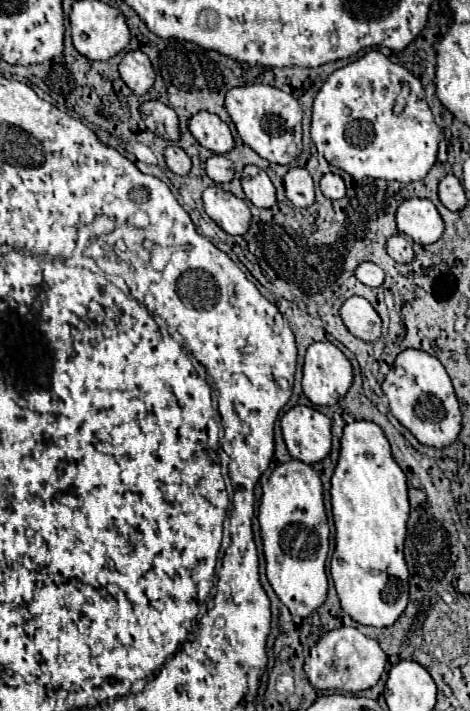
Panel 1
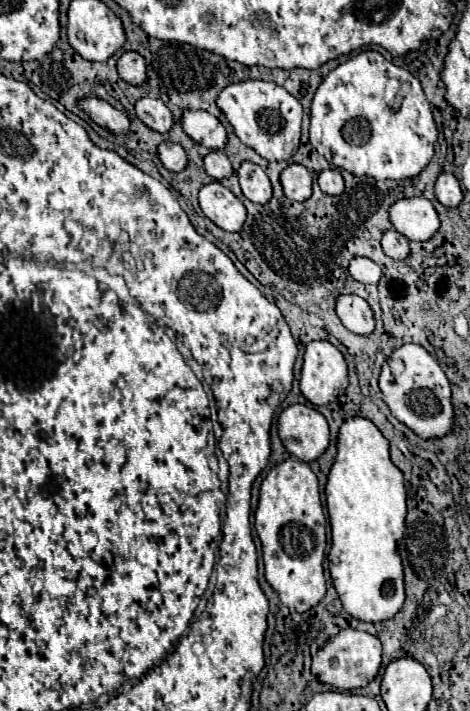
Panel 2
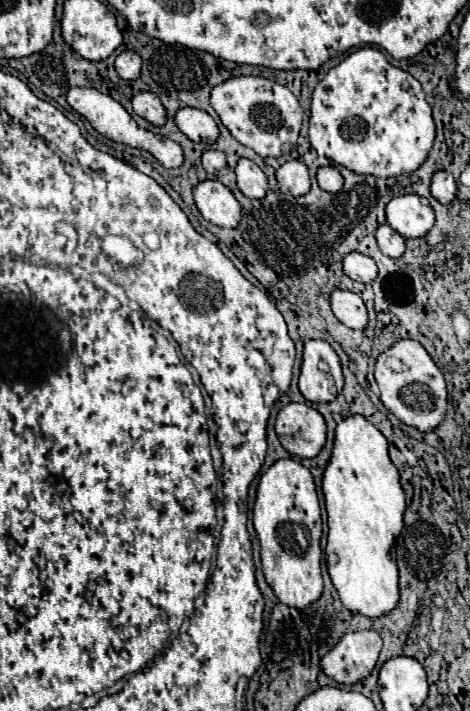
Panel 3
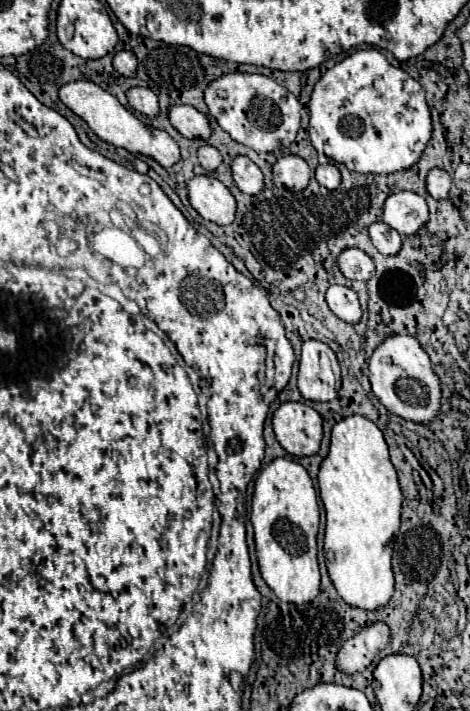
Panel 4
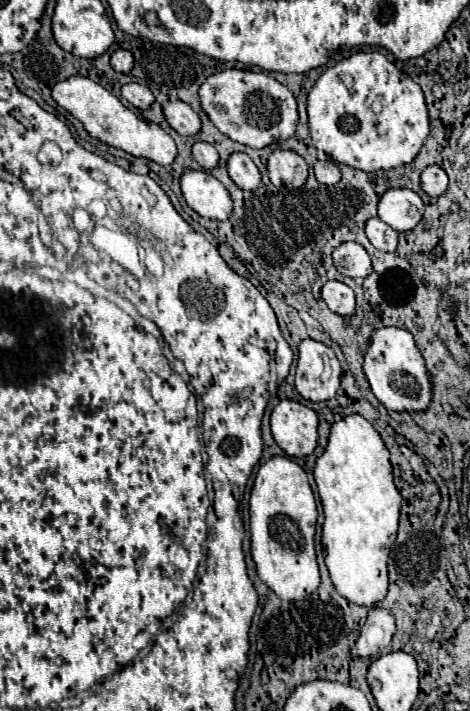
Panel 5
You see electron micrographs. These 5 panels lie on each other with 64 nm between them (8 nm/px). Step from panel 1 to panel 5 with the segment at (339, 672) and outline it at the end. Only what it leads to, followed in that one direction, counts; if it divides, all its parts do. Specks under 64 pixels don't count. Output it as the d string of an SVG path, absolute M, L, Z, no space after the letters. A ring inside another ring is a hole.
M370 608L368 620L362 626L360 638L350 648L352 658L370 658L380 652L380 648L386 648L392 640L392 634L396 632L394 618L384 608Z

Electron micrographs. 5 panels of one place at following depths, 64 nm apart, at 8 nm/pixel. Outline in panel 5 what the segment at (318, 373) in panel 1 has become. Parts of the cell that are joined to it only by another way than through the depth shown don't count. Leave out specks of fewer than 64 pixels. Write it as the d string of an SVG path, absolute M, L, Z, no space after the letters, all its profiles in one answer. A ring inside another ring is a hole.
M306 338L298 346L298 368L296 368L296 390L304 400L310 402L324 402L336 394L340 388L340 362L328 346L322 342L316 342L312 338ZM326 360L330 366L330 378L324 378L326 372Z

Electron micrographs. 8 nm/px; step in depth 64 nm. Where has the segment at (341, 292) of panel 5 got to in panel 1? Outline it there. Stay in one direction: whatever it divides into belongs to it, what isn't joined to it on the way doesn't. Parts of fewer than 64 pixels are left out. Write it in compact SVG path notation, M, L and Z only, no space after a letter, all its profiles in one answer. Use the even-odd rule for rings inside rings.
M352 296L342 304L342 320L346 328L364 342L376 342L382 336L382 320L372 304L360 296Z

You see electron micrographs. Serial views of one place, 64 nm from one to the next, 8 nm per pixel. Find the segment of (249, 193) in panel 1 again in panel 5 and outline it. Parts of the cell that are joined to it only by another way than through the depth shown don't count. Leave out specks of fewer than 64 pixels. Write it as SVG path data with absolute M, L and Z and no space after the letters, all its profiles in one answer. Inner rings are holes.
M234 152L228 160L228 174L236 182L238 188L242 190L256 190L260 186L260 170L252 162L252 158L244 152Z

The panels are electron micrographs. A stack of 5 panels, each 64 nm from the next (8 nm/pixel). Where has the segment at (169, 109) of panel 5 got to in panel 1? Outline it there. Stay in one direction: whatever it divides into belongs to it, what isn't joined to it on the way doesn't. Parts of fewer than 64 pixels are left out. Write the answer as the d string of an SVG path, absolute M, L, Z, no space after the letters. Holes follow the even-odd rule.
M198 112L190 120L192 136L210 152L226 154L234 148L234 138L226 122L222 122L216 114Z

